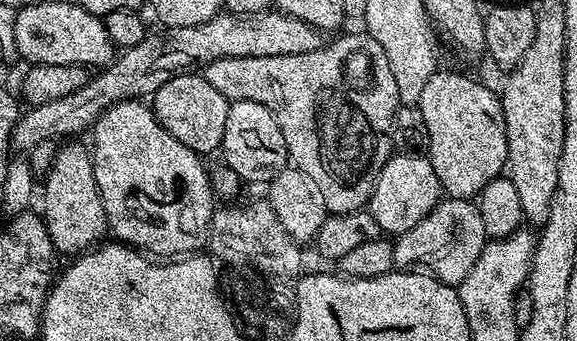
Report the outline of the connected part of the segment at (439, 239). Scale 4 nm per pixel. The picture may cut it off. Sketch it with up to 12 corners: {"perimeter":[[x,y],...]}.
{"perimeter":[[443,197],[393,240],[399,271],[457,285],[488,236],[477,202]]}

